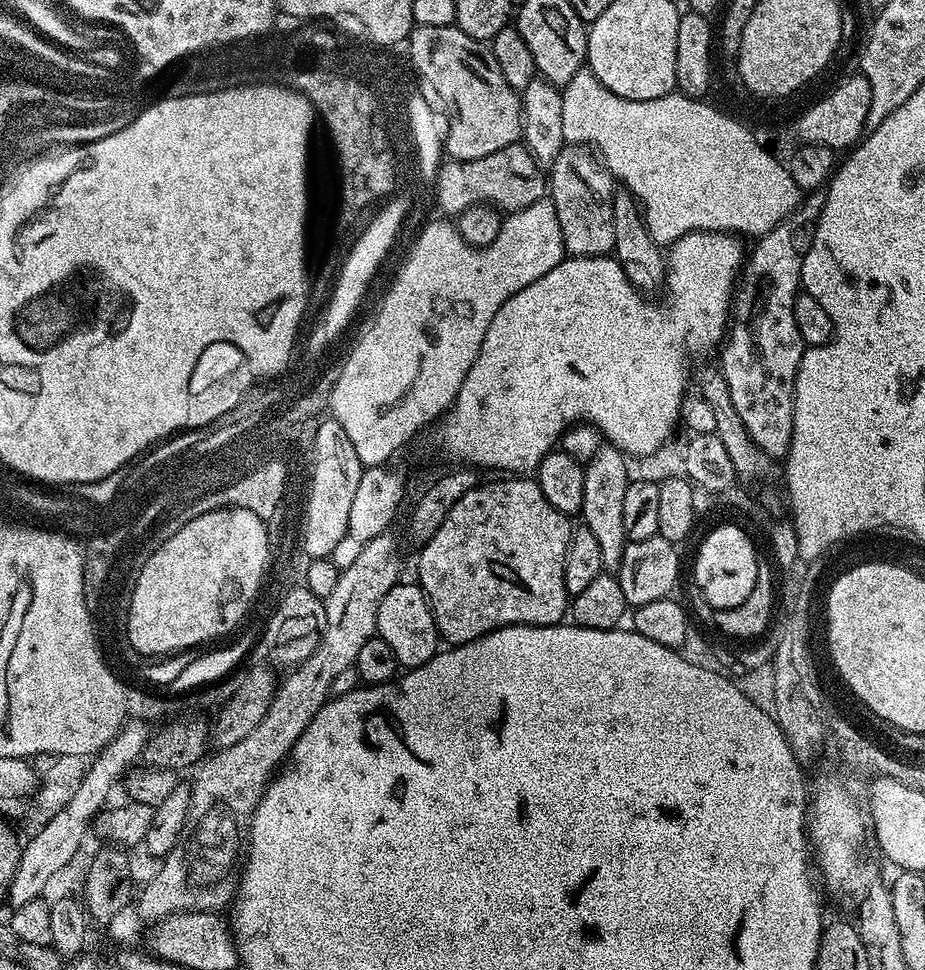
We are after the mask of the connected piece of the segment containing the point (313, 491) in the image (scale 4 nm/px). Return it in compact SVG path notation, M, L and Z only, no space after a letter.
M323 419L315 432L312 449L312 478L306 490L312 495L312 502L306 526L306 542L301 546L301 551L309 559L327 559L348 532L350 509L364 467L355 453L354 446L351 445L350 438L347 437L346 430L343 430L336 420Z

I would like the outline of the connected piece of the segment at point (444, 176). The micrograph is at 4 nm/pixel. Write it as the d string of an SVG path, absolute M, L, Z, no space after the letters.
M523 143L503 146L484 158L472 161L449 159L441 163L434 185L435 207L444 214L459 214L487 202L501 213L517 212L534 202L545 199L546 180L540 177L541 169L528 155Z

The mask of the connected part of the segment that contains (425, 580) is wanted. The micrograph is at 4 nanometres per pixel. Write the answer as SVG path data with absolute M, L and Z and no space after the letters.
M496 478L493 484L477 483L458 502L454 502L454 510L446 514L446 522L438 526L438 534L430 538L419 549L420 552L420 577L418 583L428 596L428 605L432 607L432 613L436 619L436 630L449 645L468 644L472 640L477 640L479 636L484 636L488 632L493 632L496 628L509 628L512 624L558 624L565 619L570 608L570 597L564 585L564 563L566 562L566 550L570 546L572 537L573 521L564 513L560 512L550 502L546 502L546 494L542 494L540 485L532 478Z

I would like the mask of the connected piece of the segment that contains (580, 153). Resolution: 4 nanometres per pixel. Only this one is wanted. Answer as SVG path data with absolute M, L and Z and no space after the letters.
M569 144L550 165L550 199L558 214L558 226L562 226L564 251L568 256L606 256L614 246L614 210L612 194L614 177L603 163L585 145Z

